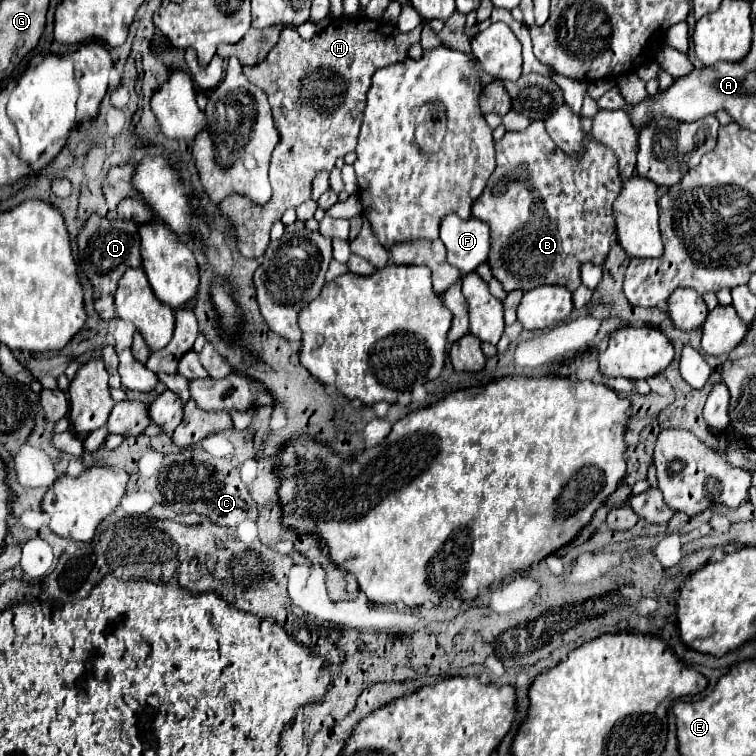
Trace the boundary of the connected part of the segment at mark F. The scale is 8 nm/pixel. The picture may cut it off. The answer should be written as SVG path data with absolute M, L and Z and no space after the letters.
M446 215L440 223L440 239L446 245L446 259L460 273L470 273L488 259L490 229L484 221Z

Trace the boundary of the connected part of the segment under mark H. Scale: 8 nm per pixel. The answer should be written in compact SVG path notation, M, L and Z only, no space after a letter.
M338 17L328 23L320 33L316 33L312 39L302 41L298 31L294 27L284 27L280 33L278 45L268 53L268 57L252 67L244 67L244 75L254 83L260 85L268 101L272 105L274 113L274 123L280 133L280 141L274 147L272 153L272 197L266 205L258 207L248 207L246 199L240 199L238 195L226 197L226 201L220 205L222 217L230 223L238 237L238 247L240 253L248 259L256 259L264 255L268 241L270 241L270 227L274 221L282 217L282 213L290 207L298 207L304 201L312 197L312 181L318 171L322 169L334 169L336 159L344 157L346 153L354 151L360 125L364 119L364 101L366 101L366 91L370 87L372 73L376 69L392 65L396 61L404 61L406 51L412 43L420 41L422 33L422 23L414 27L408 33L402 33L394 23L386 21L364 21L356 17Z

